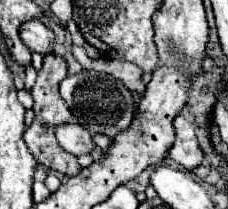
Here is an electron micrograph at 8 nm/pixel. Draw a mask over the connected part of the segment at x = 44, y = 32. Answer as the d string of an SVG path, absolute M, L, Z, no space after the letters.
M31 19L31 21L25 21L19 29L19 35L23 39L23 43L31 49L31 51L37 51L41 55L47 55L47 53L53 53L53 45L55 45L55 37L53 37L53 31L47 29L41 21L37 19Z

